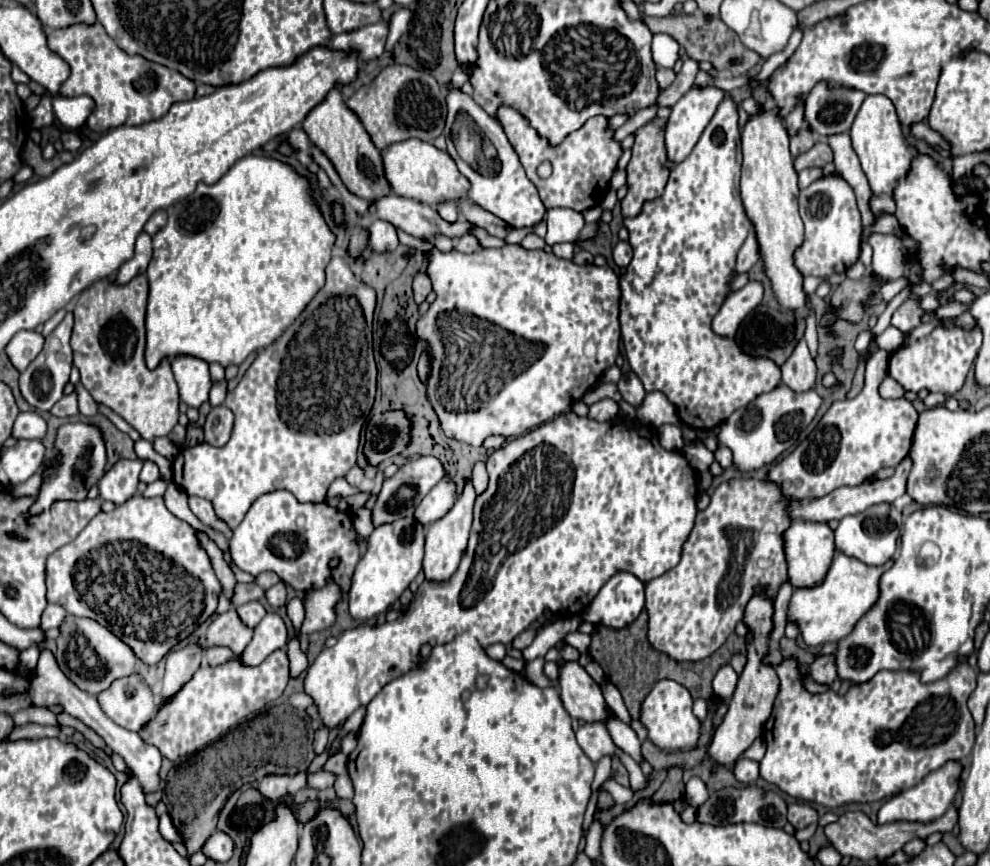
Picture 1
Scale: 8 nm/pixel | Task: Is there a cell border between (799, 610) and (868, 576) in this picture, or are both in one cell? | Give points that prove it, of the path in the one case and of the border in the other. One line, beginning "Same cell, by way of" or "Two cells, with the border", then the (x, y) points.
Same cell, by way of (840, 601)

